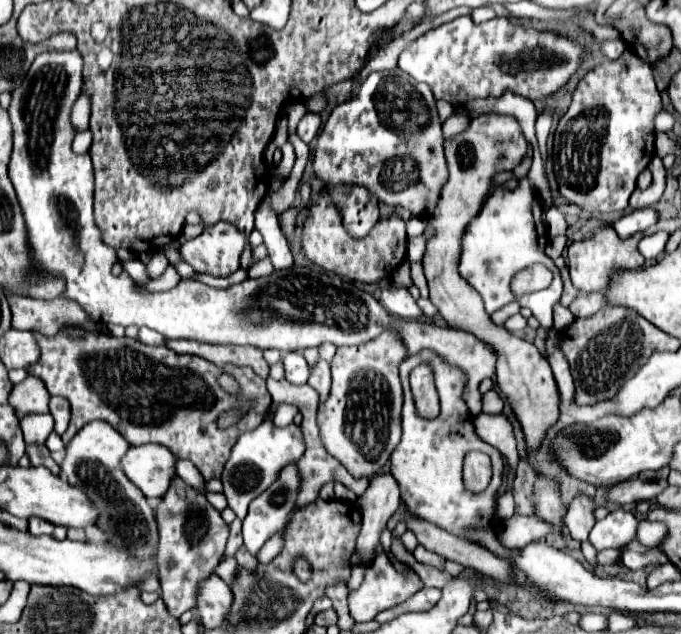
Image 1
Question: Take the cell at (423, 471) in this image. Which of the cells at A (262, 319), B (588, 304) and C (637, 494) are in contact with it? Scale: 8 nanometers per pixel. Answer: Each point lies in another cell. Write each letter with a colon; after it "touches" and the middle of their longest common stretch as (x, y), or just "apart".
A: touches (454, 368)
B: apart
C: apart

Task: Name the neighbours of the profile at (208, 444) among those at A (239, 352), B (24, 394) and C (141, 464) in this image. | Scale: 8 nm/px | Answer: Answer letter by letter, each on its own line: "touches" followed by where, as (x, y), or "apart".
A: touches (214, 363)
B: touches (43, 383)
C: touches (156, 444)

